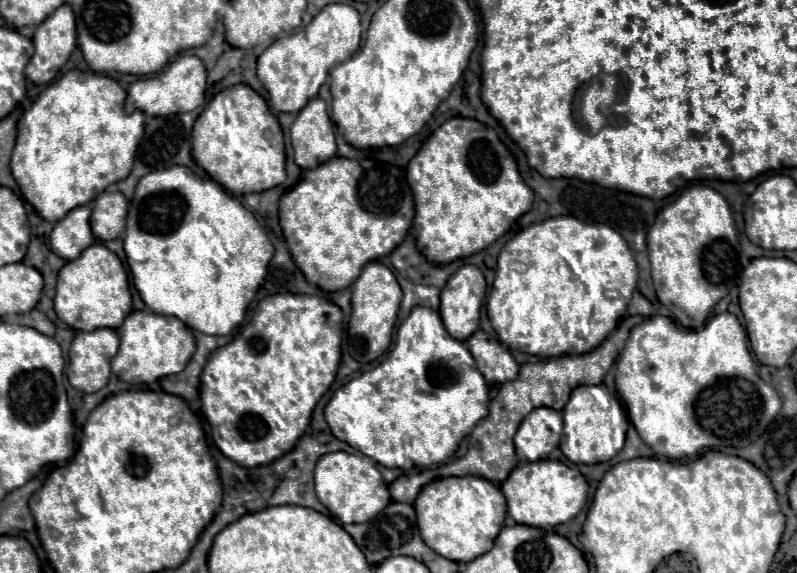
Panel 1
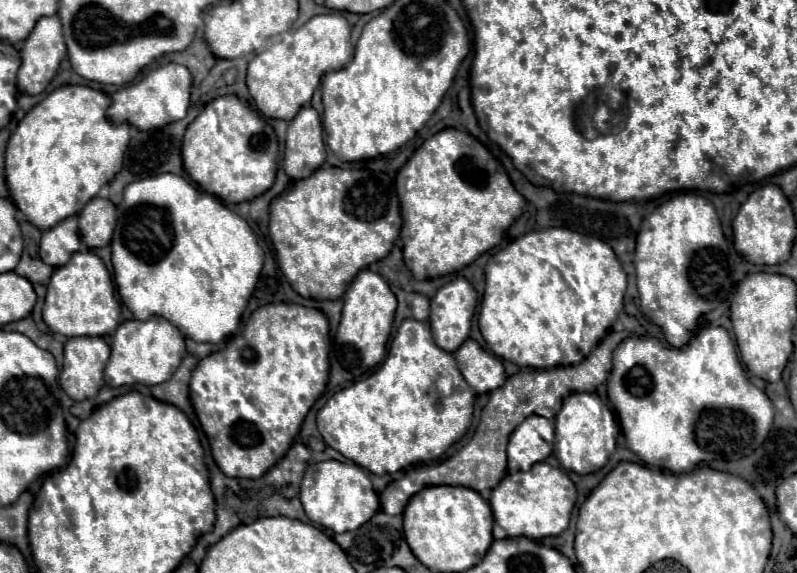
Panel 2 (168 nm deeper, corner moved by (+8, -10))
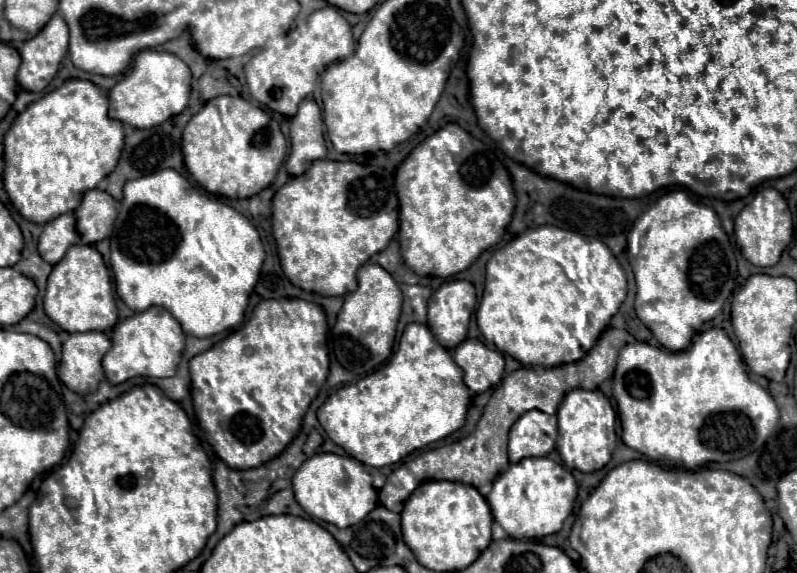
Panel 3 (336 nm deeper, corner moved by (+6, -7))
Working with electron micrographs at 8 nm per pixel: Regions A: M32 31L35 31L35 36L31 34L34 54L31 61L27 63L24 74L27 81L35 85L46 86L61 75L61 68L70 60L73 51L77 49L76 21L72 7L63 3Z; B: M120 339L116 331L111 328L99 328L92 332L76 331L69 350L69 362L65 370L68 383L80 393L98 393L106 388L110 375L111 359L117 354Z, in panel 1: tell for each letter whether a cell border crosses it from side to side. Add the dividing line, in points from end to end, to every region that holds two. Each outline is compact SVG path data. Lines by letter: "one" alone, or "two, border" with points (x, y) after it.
A: one
B: one

